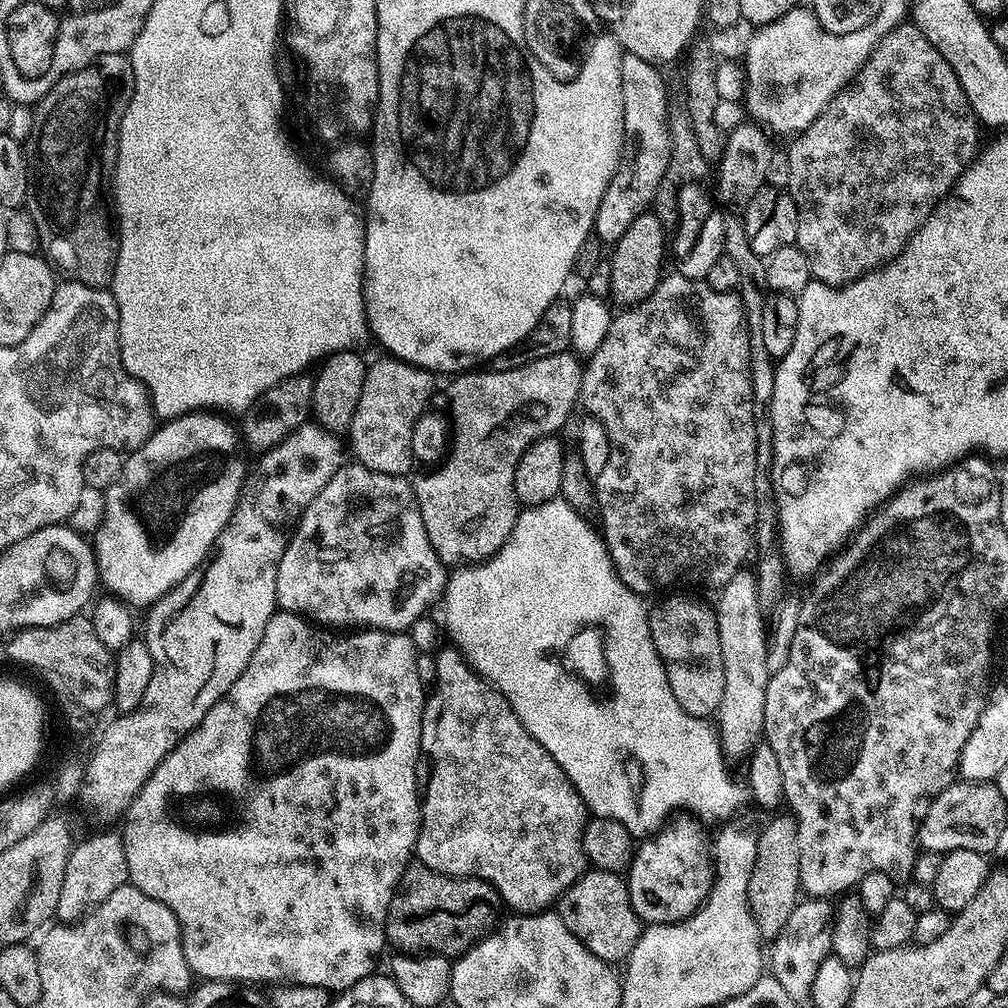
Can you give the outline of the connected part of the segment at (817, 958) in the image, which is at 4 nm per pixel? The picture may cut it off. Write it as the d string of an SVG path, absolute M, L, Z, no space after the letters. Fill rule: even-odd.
M804 898L786 918L786 926L777 936L771 937L770 975L790 994L797 1006L811 1005L814 1000L818 966L832 952L832 918L834 908L824 898ZM829 904L829 905L828 905Z

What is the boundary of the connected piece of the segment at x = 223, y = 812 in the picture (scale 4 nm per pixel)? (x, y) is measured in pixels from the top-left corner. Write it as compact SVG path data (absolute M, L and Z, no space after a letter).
M277 610L277 611L275 611L275 612L273 612L273 613L272 613L272 617L271 617L271 618L270 618L270 622L266 622L266 634L262 634L262 642L258 642L258 650L254 650L254 658L250 658L250 662L249 662L249 663L248 663L248 665L247 665L247 666L246 666L246 670L242 670L242 674L241 674L241 675L240 675L240 677L239 677L239 678L238 678L238 682L234 682L234 686L230 686L230 690L229 690L229 691L228 691L228 693L227 693L227 694L225 694L225 695L224 695L224 696L223 696L223 698L222 698L222 699L220 699L220 701L219 701L219 702L218 702L218 703L216 703L216 704L215 704L215 706L214 706L214 707L212 707L212 709L210 709L210 710L209 710L209 712L208 712L208 713L207 713L207 714L206 714L206 718L202 718L202 722L201 722L201 723L200 723L200 725L198 725L198 726L197 726L197 728L195 728L195 730L194 730L194 731L193 731L193 732L189 732L189 733L188 733L188 735L187 735L187 736L185 736L185 737L184 737L184 739L183 739L183 740L181 740L181 741L180 741L180 743L179 743L179 744L177 744L177 745L176 745L176 748L175 748L175 749L174 749L174 750L170 750L170 754L166 754L166 758L165 758L165 759L164 759L164 760L163 760L163 762L162 762L162 763L160 763L160 765L158 765L158 766L157 766L157 768L156 768L156 769L155 769L155 770L154 770L154 774L150 774L150 778L149 778L149 779L148 779L148 781L147 781L147 782L145 782L145 784L144 784L144 785L143 785L143 786L142 786L142 790L141 790L141 791L140 791L140 792L139 792L139 793L138 793L138 794L137 794L137 796L135 796L135 798L134 798L134 799L132 799L132 802L131 802L131 804L129 804L129 805L128 805L128 807L127 807L127 809L126 809L126 815L125 815L125 816L124 816L124 817L123 817L123 819L124 819L124 818L125 818L125 820L124 820L124 830L123 830L123 829L122 829L122 837L123 837L123 842L124 842L124 846L125 846L125 852L126 852L126 861L127 861L127 865L128 865L128 867L129 867L129 876L128 876L128 879L129 879L129 881L130 881L130 883L131 883L131 884L133 884L133 885L134 885L134 887L136 887L136 888L137 888L137 889L138 889L138 890L142 890L142 894L150 894L150 898L158 898L158 902L162 902L162 903L163 903L163 904L165 904L165 905L166 905L166 906L170 906L170 910L171 910L171 911L172 911L172 912L173 912L173 914L174 914L174 915L175 915L175 916L176 916L176 917L177 917L177 918L178 918L178 922L179 922L179 923L180 923L180 930L181 930L181 932L183 932L183 934L184 934L184 953L185 953L185 954L186 954L186 960L187 960L187 962L188 962L188 964L189 964L189 966L190 966L190 967L192 967L192 970L193 970L193 973L195 973L195 975L196 975L196 976L197 976L197 977L200 977L200 978L203 978L203 979L204 979L204 980L205 980L205 981L216 981L216 980L226 980L226 981L235 981L235 982L247 982L247 983L248 983L248 984L249 984L249 985L252 985L252 986L263 986L263 985L262 985L262 984L268 984L268 985L267 985L267 986L295 986L295 985L297 985L297 984L305 984L305 985L306 985L306 986L322 986L322 987L323 987L323 988L326 988L326 989L329 989L329 990L343 990L343 989L347 989L347 988L350 988L350 987L352 987L352 986L354 986L354 984L355 984L355 983L356 983L356 982L358 982L358 981L359 981L359 980L360 980L360 979L362 979L362 978L366 978L366 977L367 977L367 976L370 976L370 975L373 975L373 973L375 973L375 972L376 972L376 971L377 971L377 968L376 968L376 959L378 959L378 958L379 958L379 956L380 956L380 951L382 951L382 950L383 950L383 948L386 948L386 937L385 937L385 934L384 934L384 927L385 927L385 926L386 926L386 914L387 914L387 913L388 913L388 907L389 907L389 906L390 906L390 902L391 902L391 901L392 901L392 893L393 893L393 892L395 892L395 891L396 891L396 883L398 883L398 881L400 881L400 879L401 879L401 878L402 878L402 874L403 874L403 873L404 873L404 871L406 871L406 869L408 869L408 866L409 866L409 863L410 863L410 861L411 861L411 860L412 860L412 859L413 859L413 856L414 856L414 853L415 853L415 851L416 851L416 839L417 839L417 838L418 838L418 834L419 834L419 833L420 833L420 797L421 797L421 793L420 793L420 792L419 792L419 791L418 791L418 776L417 776L417 780L416 780L416 764L417 764L417 768L418 768L418 761L419 761L419 760L420 760L420 759L421 759L421 754L420 754L420 739L421 739L421 738L422 738L422 714L423 714L423 713L424 713L424 701L425 701L425 699L426 699L426 684L423 684L423 682L422 682L422 681L420 681L420 668L419 668L419 666L418 666L418 665L416 665L416 657L418 657L418 651L417 651L417 649L416 649L416 647L415 647L415 645L413 645L413 644L412 644L412 640L411 640L411 638L410 638L410 636L409 636L409 635L408 635L408 634L405 634L405 633L404 633L404 632L382 632L382 631L379 631L379 630L356 630L356 631L353 631L353 632L356 632L356 633L354 633L354 634L353 634L353 636L344 636L344 635L348 635L348 634L337 634L337 633L336 633L336 632L335 632L335 631L332 631L332 630L325 630L325 629L324 629L324 628L323 628L323 627L320 627L320 626L317 626L317 625L316 625L316 624L315 624L315 623L313 623L313 621L311 621L311 620L309 620L309 619L307 619L307 618L305 618L305 617L302 617L302 616L298 616L298 615L296 615L296 613L294 613L294 612L285 612L285 611L283 611L283 610Z

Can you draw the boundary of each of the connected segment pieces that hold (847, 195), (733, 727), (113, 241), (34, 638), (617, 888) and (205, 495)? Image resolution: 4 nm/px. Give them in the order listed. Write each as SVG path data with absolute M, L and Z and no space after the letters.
M905 22L888 34L882 42L878 42L874 54L870 54L859 74L828 103L824 113L806 131L799 133L789 143L793 144L787 145L786 148L790 158L790 182L786 190L794 198L800 215L795 245L802 250L802 254L806 254L812 278L821 284L828 284L831 288L842 288L892 263L897 254L908 245L908 239L923 227L941 200L955 188L956 181L968 169L968 165L976 159L981 147L979 131L981 132L981 129L978 127L976 115L972 113L970 102L962 90L962 82L958 82L958 74L954 74L950 62L946 62L946 58L942 58L942 54L938 54L938 50L930 46L922 30L918 30L911 22Z
M741 570L734 574L734 578L730 578L730 582L726 582L726 586L719 589L718 596L720 601L714 604L714 611L716 613L718 624L718 637L721 639L722 650L722 664L725 666L725 690L723 691L720 708L718 711L718 735L720 738L720 745L724 750L727 757L732 756L743 757L746 753L750 752L753 746L757 743L758 737L764 730L764 707L766 706L766 686L768 685L768 677L770 675L770 667L768 668L768 654L770 658L770 636L766 631L766 616L760 612L758 604L758 586L756 585L756 573L752 570Z
M123 52L102 54L94 58L86 66L76 72L62 77L49 92L40 99L34 108L34 130L30 130L30 138L23 141L24 157L28 163L28 203L26 210L34 218L34 226L38 226L38 238L41 249L46 253L47 259L69 280L77 280L91 288L108 288L112 283L112 271L116 265L117 233L114 231L114 216L110 211L110 177L116 166L116 149L120 146L120 123L126 114L126 106L134 94L134 66L131 59Z
M79 614L62 621L58 625L45 628L21 628L7 637L4 652L16 664L25 664L28 668L37 668L40 672L49 672L64 683L65 693L74 702L81 703L92 714L99 708L112 704L116 661L114 654L94 634L94 626L87 615Z
M585 871L561 894L558 911L562 922L566 922L566 930L570 930L570 934L574 934L574 938L595 956L613 966L627 961L642 931L640 916L630 902L627 879L618 872Z
M193 410L187 412L185 416L176 416L172 420L161 423L153 431L152 437L141 448L136 449L135 452L127 453L124 469L118 478L118 482L114 482L114 486L106 489L104 494L106 514L103 523L100 524L100 529L94 533L96 563L99 567L99 579L102 581L103 587L105 584L108 587L105 589L123 600L125 604L129 606L137 606L136 604L151 606L157 600L162 599L170 589L182 583L206 559L208 553L212 551L212 544L218 538L218 534L232 519L232 511L236 508L236 504L246 487L246 481L250 476L250 464L248 468L247 462L244 461L244 452L240 449L240 438L242 442L242 436L237 425L235 428L224 416L227 415L216 410Z

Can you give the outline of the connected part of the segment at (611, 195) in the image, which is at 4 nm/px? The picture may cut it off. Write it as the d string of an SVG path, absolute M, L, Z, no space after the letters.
M624 52L622 55L622 114L624 115L624 149L620 151L620 164L616 168L614 178L610 178L610 186L606 186L606 194L598 202L598 214L594 218L594 234L600 243L611 246L630 230L630 222L653 207L656 191L666 174L666 166L670 162L670 130L668 129L668 88L664 85L664 76L659 67L646 58L638 58L638 54Z

